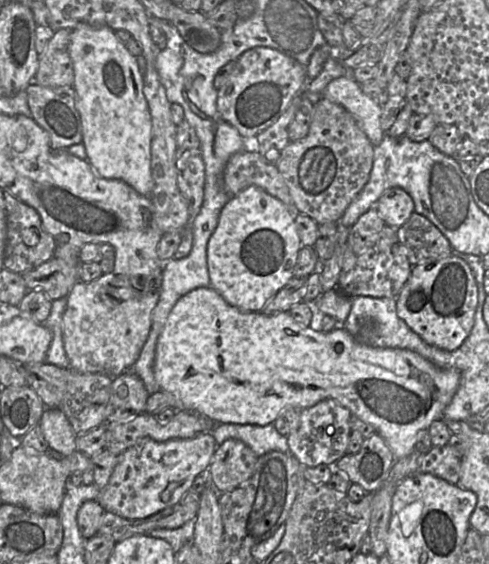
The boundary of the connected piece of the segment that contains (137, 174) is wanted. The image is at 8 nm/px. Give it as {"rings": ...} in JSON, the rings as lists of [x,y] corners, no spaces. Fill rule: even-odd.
{"rings":[[[85,23],[71,30],[68,50],[73,64],[75,106],[80,115],[86,161],[102,178],[121,180],[138,194],[149,197],[154,187],[150,167],[152,124],[137,58],[126,50],[112,29]]]}

